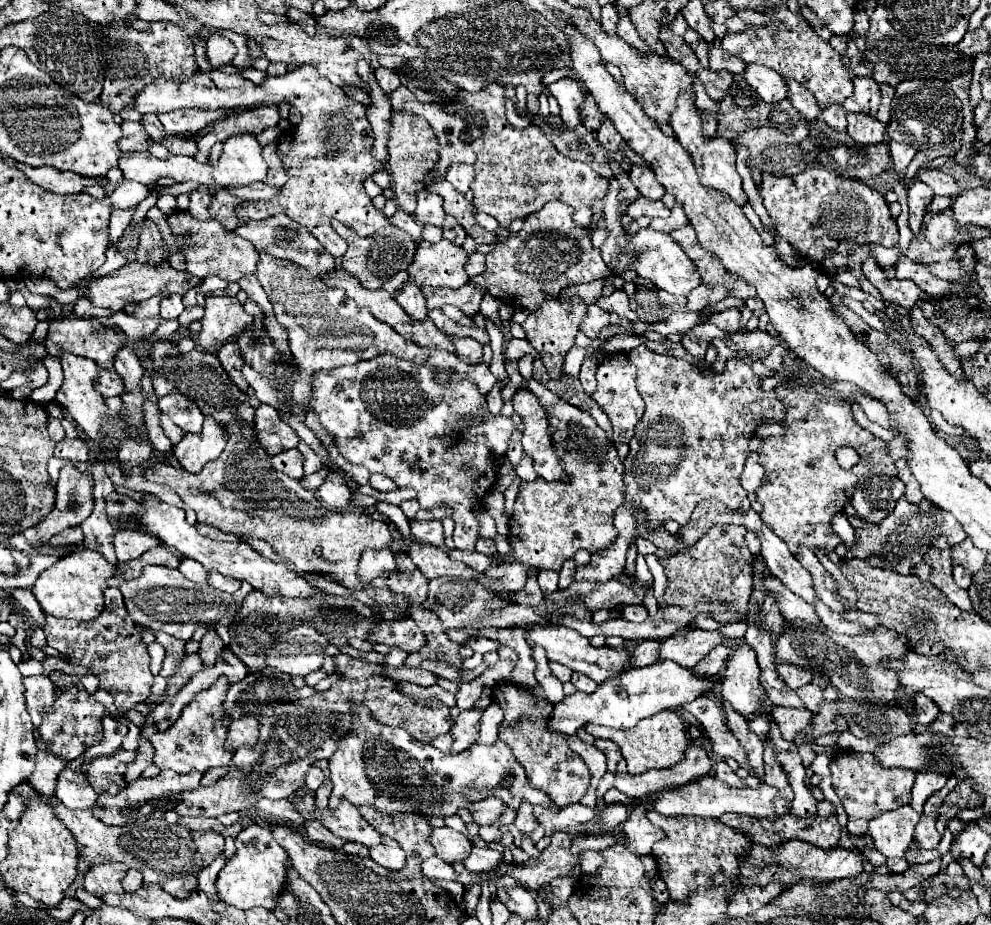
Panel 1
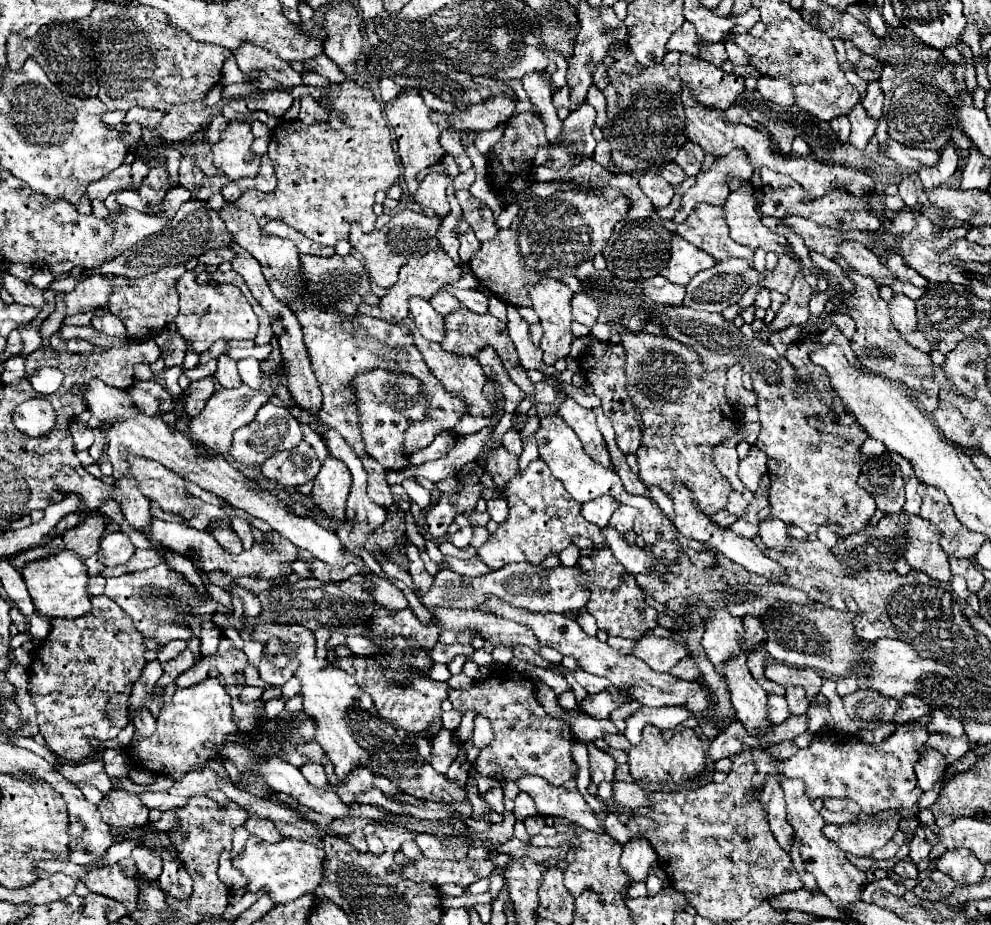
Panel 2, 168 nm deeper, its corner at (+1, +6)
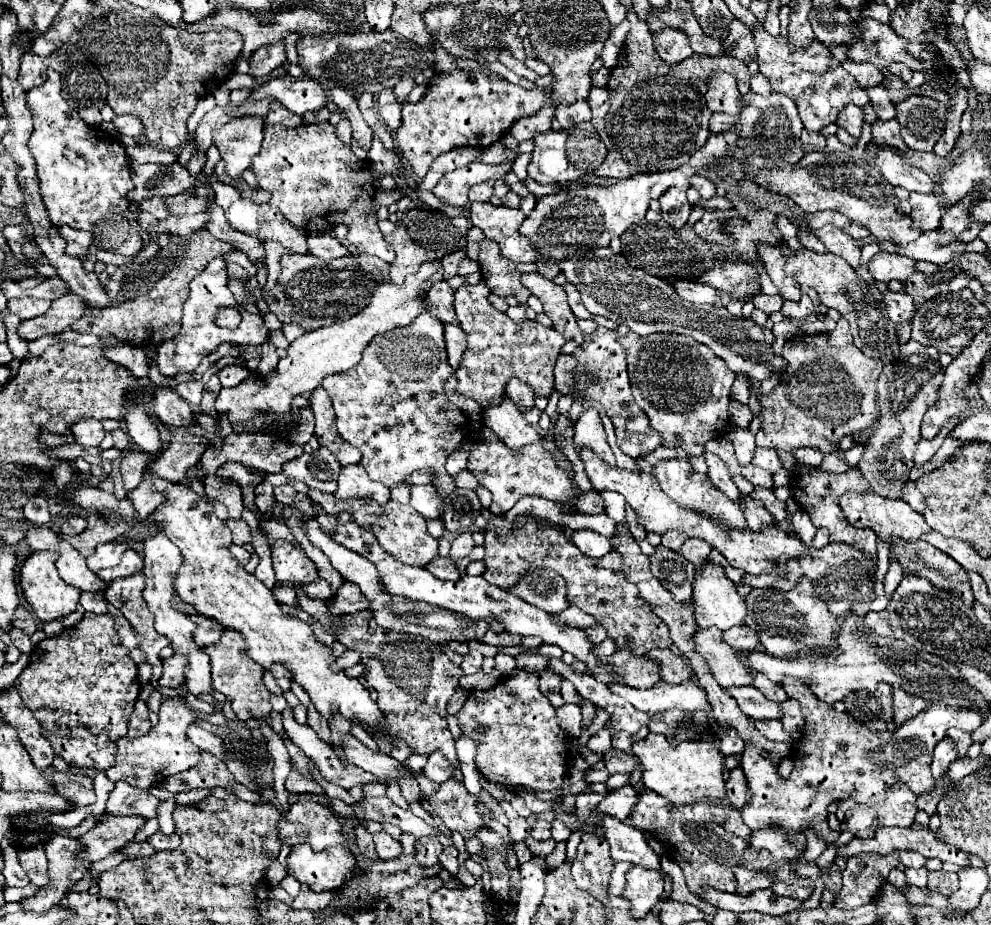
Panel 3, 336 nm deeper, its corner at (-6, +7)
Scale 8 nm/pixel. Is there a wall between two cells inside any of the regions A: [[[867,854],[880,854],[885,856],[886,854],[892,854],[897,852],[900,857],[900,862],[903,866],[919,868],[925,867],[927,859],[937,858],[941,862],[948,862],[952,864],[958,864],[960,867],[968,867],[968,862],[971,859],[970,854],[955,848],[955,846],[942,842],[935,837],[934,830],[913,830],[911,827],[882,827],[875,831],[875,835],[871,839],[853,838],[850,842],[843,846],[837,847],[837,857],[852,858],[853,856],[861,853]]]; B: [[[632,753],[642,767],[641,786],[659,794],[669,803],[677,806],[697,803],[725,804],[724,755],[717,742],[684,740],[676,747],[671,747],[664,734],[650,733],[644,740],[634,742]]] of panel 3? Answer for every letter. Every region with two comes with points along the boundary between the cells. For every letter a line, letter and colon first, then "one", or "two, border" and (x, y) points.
A: two, border (898, 853), (901, 850), (915, 850), (928, 858)
B: one

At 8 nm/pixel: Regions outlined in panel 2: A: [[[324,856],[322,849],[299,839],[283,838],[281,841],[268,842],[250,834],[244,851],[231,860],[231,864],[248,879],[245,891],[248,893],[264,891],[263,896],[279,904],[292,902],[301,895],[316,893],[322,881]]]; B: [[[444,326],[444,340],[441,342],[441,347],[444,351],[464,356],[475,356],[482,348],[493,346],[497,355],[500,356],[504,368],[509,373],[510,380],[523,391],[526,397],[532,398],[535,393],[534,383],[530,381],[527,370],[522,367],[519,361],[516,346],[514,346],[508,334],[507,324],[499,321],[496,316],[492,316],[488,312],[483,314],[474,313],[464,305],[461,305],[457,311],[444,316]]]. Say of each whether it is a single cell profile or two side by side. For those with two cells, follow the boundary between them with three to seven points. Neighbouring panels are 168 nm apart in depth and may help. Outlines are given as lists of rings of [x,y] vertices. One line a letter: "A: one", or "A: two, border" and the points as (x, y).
A: one
B: one

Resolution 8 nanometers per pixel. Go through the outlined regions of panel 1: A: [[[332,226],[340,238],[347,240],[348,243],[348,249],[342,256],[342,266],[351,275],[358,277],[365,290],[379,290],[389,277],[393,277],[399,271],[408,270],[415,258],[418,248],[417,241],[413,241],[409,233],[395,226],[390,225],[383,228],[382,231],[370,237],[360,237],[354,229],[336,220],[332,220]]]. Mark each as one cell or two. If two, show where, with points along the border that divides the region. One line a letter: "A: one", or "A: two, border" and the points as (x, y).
A: one

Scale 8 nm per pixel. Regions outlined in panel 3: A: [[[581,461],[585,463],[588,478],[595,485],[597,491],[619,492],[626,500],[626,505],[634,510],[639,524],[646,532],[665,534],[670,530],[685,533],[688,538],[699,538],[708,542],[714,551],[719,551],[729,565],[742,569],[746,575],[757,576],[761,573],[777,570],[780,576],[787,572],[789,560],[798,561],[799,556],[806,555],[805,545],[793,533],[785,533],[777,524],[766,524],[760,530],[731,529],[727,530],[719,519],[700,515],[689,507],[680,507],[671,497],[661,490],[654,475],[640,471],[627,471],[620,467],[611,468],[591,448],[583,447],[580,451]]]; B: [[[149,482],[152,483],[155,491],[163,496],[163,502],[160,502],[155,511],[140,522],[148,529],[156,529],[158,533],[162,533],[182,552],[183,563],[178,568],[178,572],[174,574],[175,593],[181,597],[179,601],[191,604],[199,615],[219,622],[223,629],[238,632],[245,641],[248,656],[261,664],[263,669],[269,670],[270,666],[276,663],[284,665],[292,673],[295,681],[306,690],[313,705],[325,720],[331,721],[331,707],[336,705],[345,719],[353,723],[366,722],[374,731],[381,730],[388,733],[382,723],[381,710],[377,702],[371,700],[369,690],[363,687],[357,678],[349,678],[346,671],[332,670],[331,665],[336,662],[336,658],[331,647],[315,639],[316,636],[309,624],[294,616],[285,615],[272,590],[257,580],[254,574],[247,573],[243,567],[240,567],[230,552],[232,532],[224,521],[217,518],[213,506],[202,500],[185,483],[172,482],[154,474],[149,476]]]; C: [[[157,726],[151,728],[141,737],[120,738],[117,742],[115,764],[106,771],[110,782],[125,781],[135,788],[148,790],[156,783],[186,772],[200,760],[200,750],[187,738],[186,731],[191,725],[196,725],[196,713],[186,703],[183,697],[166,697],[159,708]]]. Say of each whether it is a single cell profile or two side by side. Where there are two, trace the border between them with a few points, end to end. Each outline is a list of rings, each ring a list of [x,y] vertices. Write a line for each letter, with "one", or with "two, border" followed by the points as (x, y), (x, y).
A: one
B: one
C: one

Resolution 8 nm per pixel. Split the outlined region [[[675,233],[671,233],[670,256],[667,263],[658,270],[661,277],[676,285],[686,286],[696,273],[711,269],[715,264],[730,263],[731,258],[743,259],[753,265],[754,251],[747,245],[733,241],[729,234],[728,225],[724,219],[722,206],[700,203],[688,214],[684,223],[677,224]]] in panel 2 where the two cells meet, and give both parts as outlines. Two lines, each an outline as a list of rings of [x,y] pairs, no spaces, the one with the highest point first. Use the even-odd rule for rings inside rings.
[[[700,203],[684,223],[677,225],[676,234],[712,256],[715,264],[730,263],[731,258],[737,258],[753,265],[755,250],[732,240],[722,206]]]
[[[676,232],[671,233],[670,246],[668,261],[658,270],[658,274],[676,285],[688,285],[696,273],[715,265],[712,256],[691,245]]]

